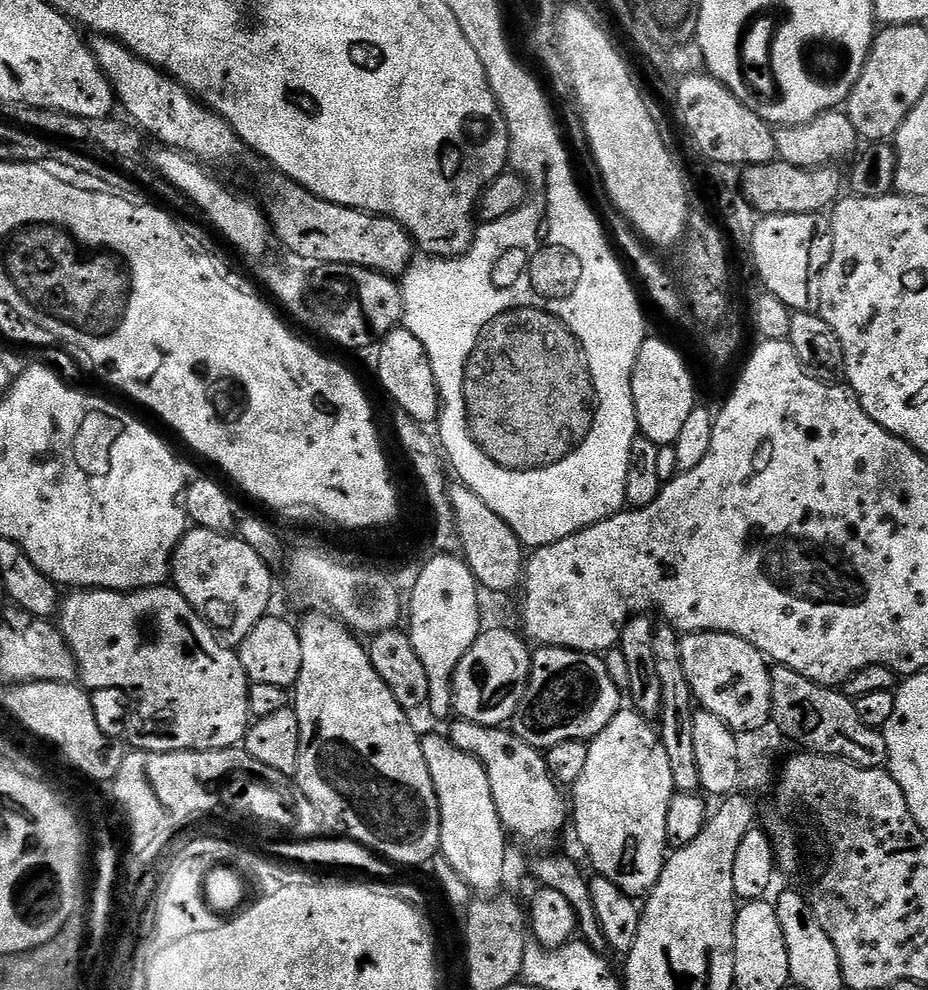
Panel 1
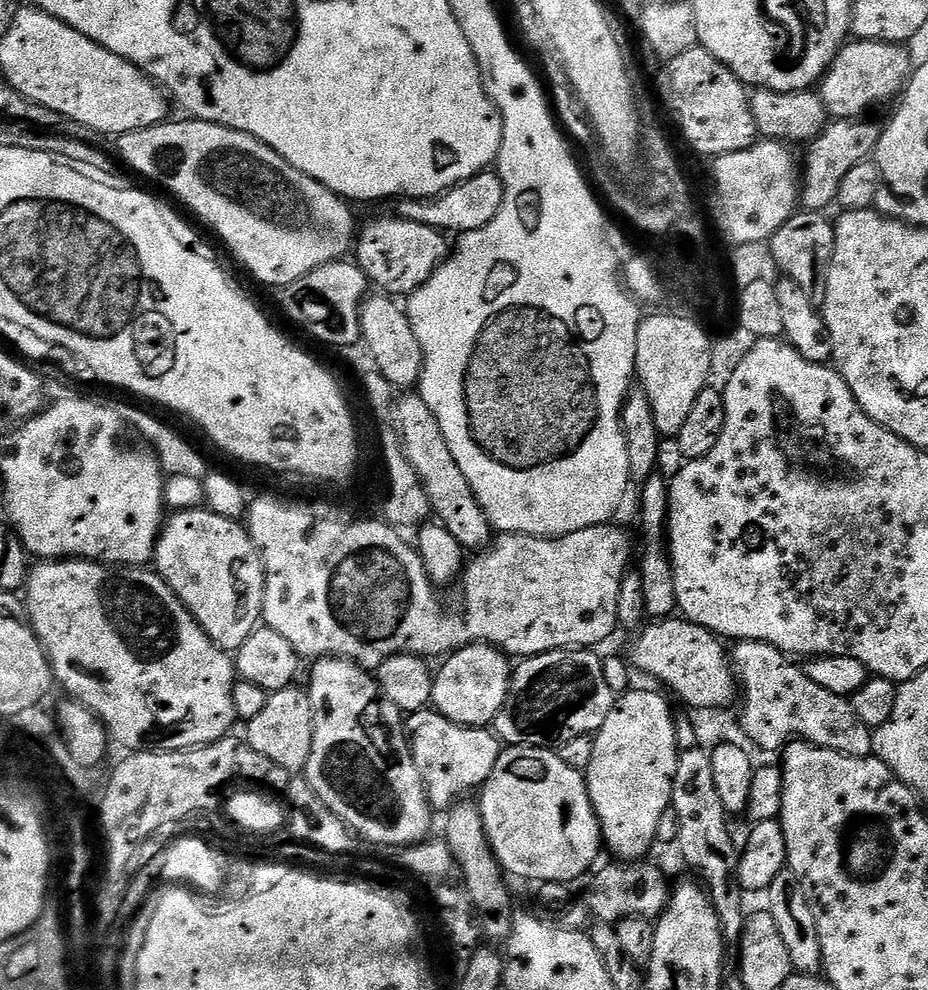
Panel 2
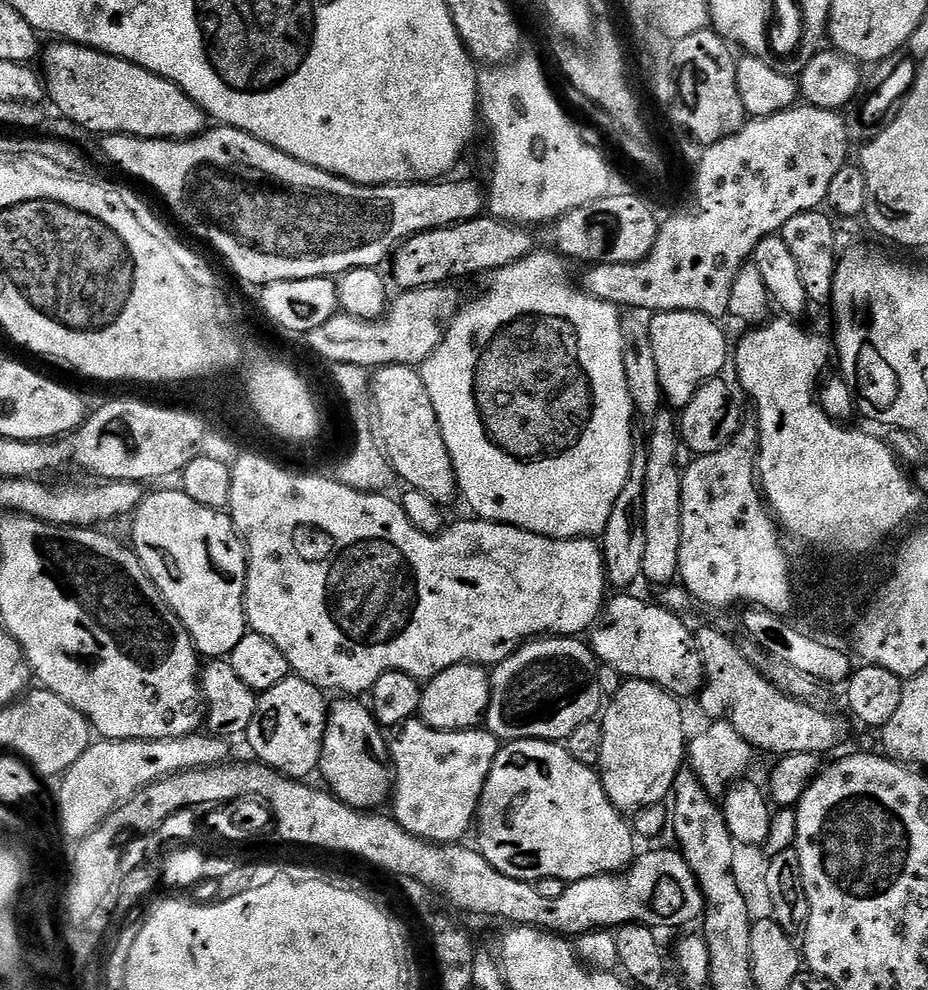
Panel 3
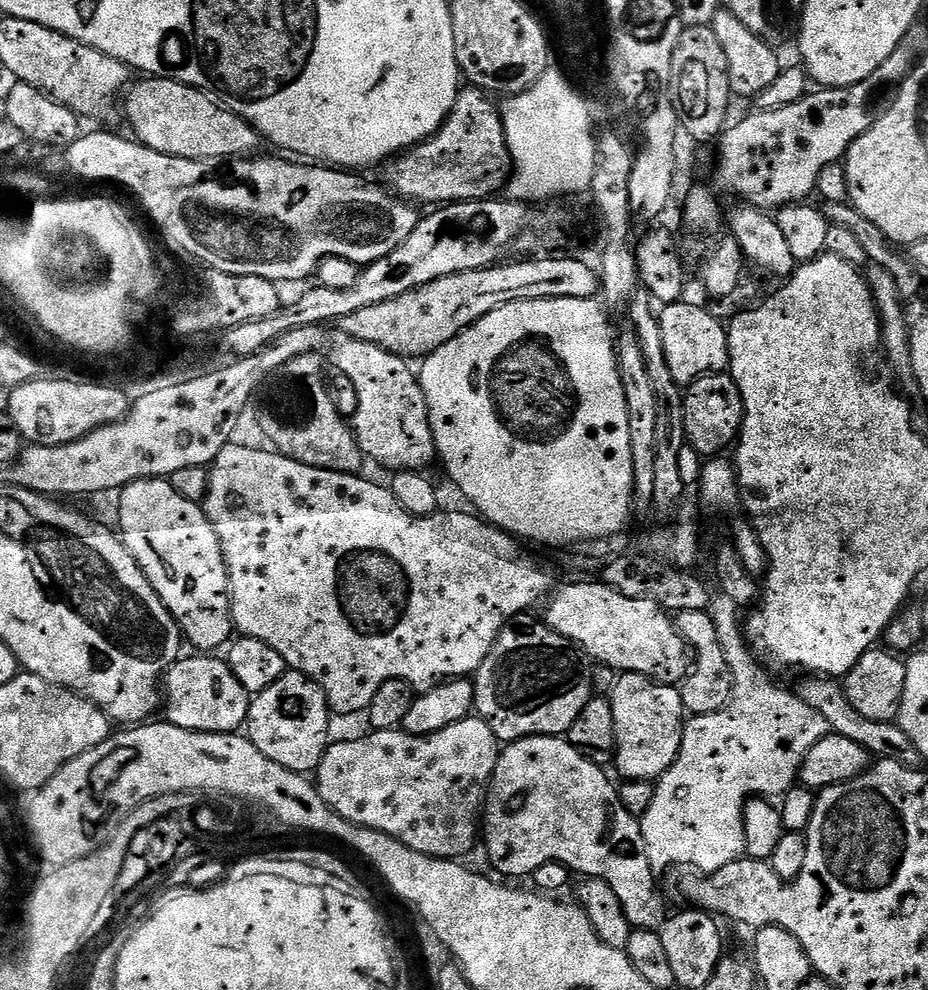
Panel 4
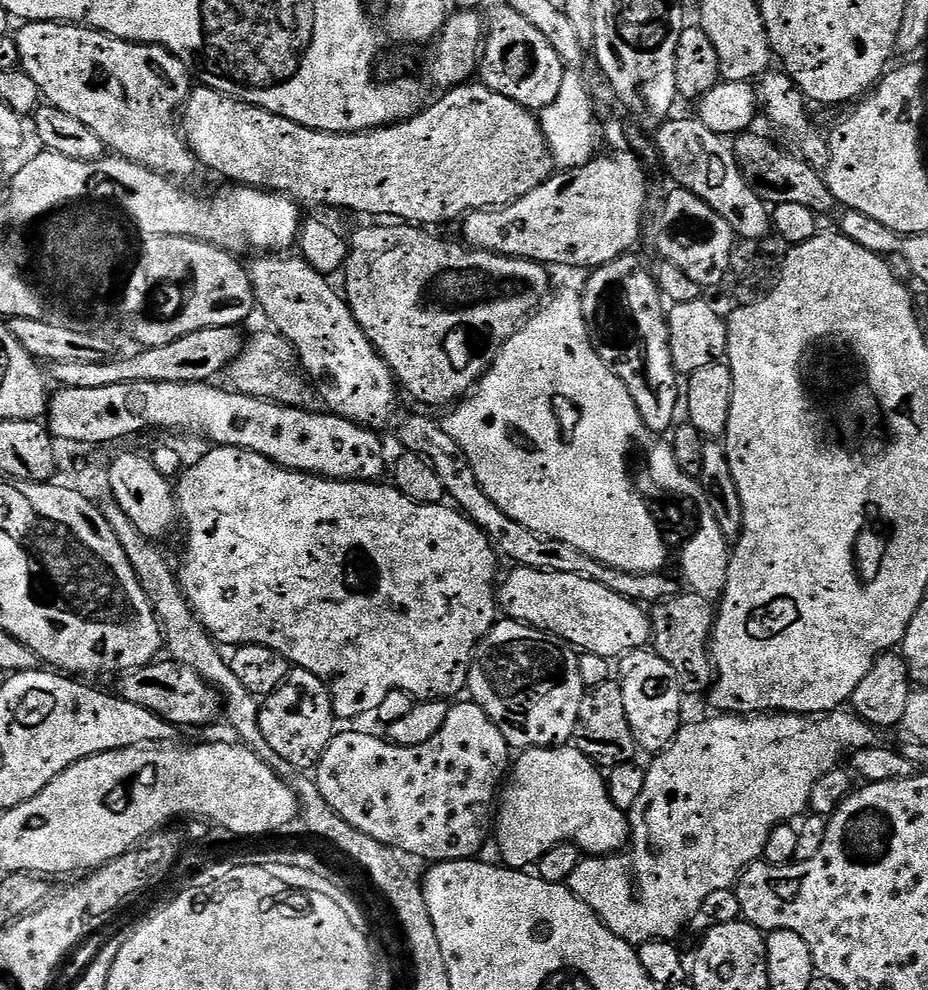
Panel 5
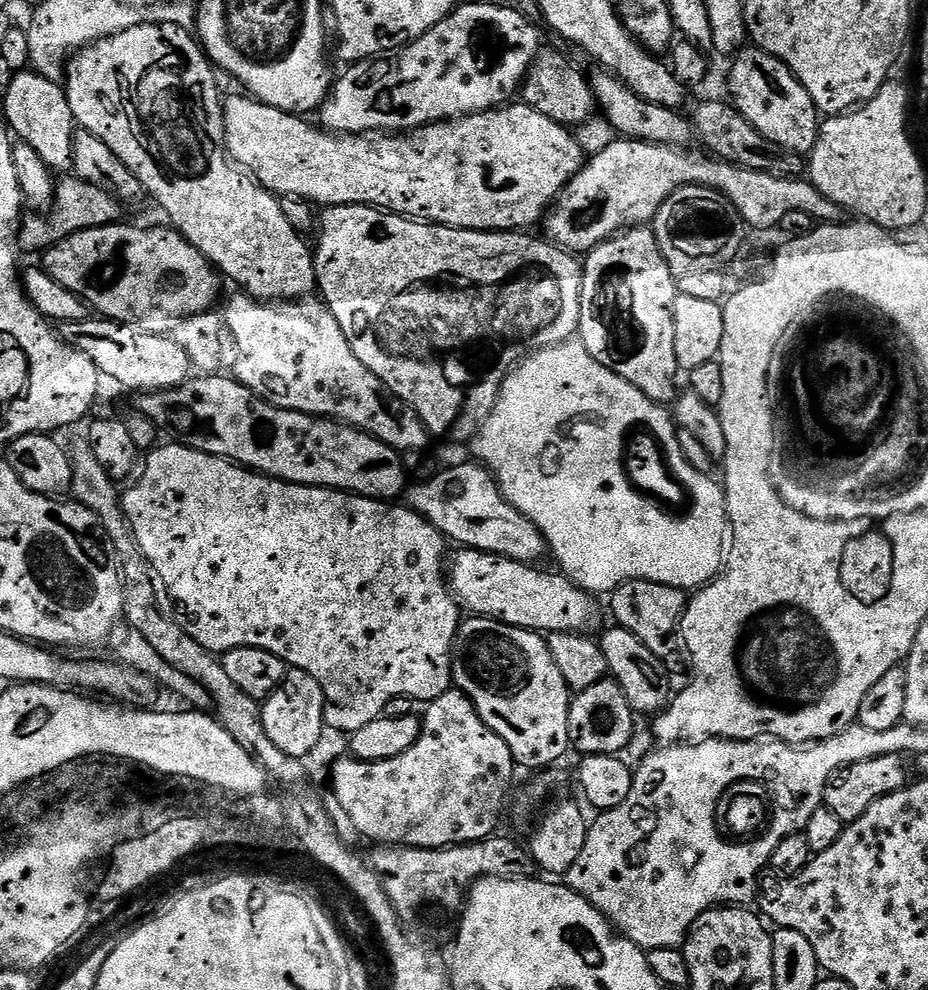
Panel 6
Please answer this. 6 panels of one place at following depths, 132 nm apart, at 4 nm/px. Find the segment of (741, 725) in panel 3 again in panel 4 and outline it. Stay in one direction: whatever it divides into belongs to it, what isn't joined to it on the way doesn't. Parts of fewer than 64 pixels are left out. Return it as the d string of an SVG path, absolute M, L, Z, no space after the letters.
M686 610L675 617L674 623L680 632L680 637L687 642L689 649L694 653L694 667L680 688L680 697L685 709L692 716L714 714L727 706L732 698L732 675L726 666L722 646L718 646L718 634L712 621L711 611Z

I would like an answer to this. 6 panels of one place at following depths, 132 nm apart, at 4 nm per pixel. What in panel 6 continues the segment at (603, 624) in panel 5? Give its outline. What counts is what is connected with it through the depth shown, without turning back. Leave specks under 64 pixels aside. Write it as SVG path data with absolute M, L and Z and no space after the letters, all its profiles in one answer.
M464 548L457 552L460 553L450 560L450 587L457 601L477 617L541 634L584 634L596 620L593 593L583 592L563 574L555 576L552 572L543 572L540 566L501 558L495 552L480 552L477 548Z

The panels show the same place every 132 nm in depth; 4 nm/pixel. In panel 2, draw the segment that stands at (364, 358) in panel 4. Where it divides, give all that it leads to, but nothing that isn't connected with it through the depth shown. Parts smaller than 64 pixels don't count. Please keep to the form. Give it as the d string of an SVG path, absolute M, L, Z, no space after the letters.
M419 394L401 395L395 406L396 427L400 440L404 443L404 453L426 490L435 519L446 530L450 530L454 538L458 538L464 549L483 549L493 539L494 529L489 524L488 515L482 510L478 498L473 494L470 482L466 482L466 474L462 474L458 462L454 462L454 454L450 454L450 446L446 446L446 438L442 434L442 426L438 426L434 410L426 406Z

